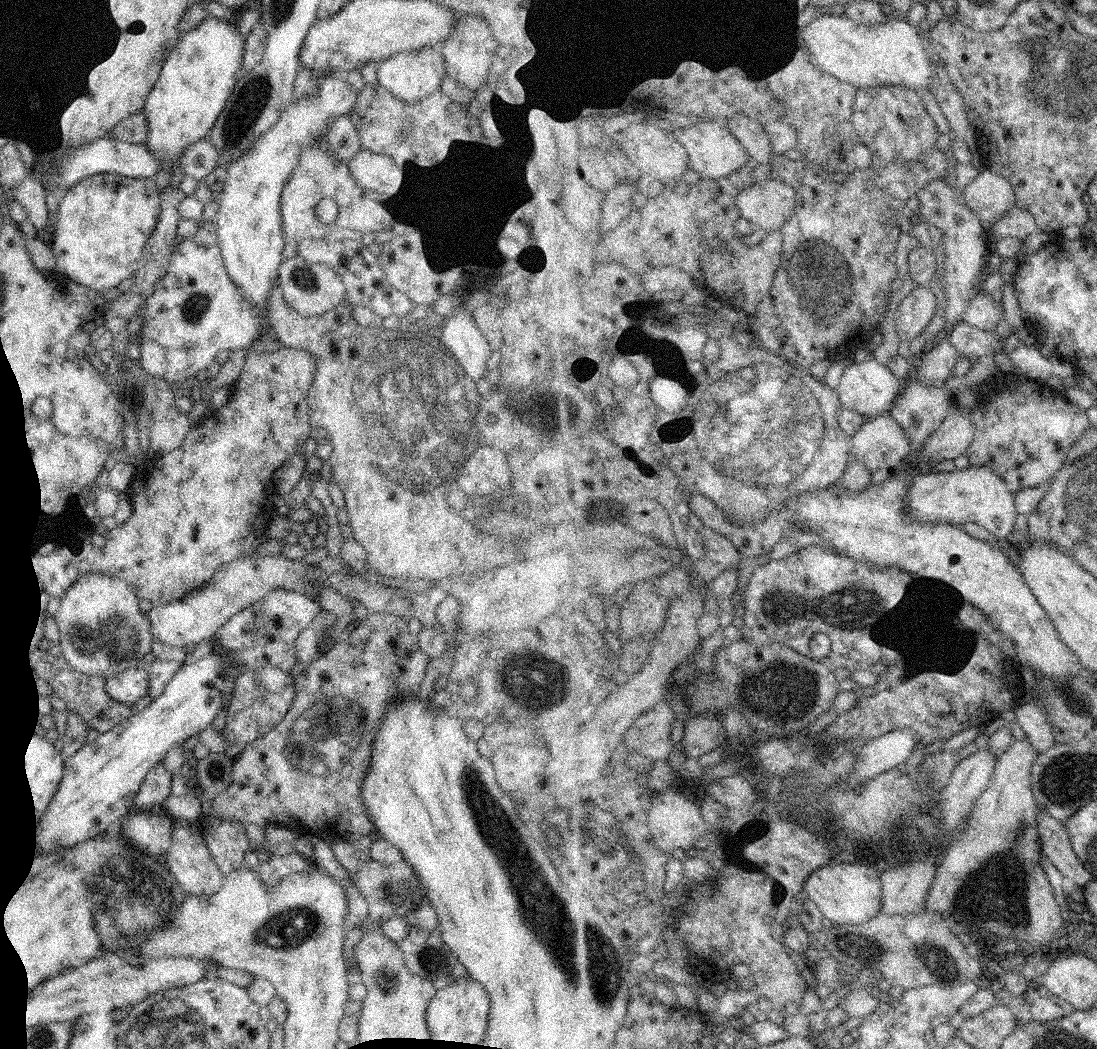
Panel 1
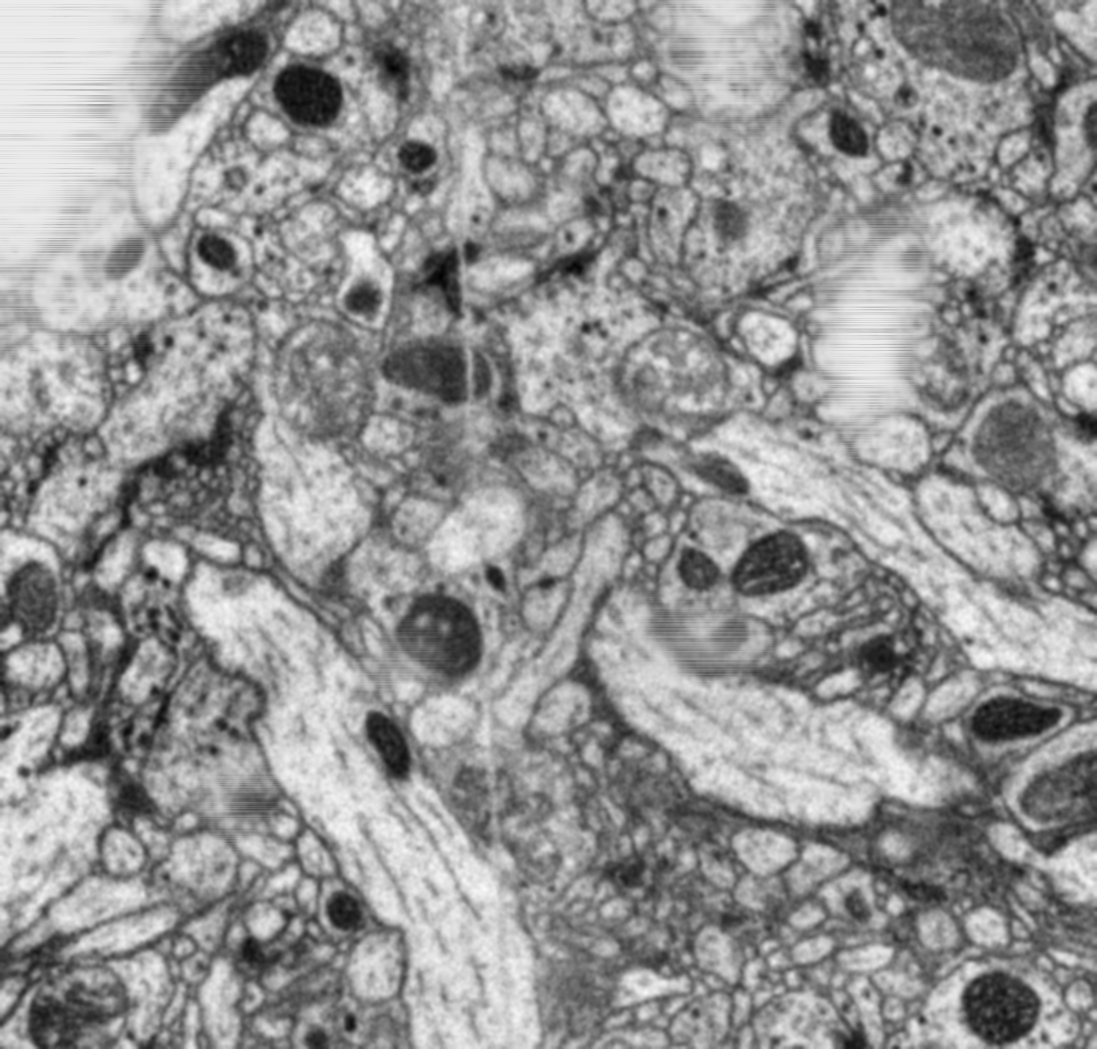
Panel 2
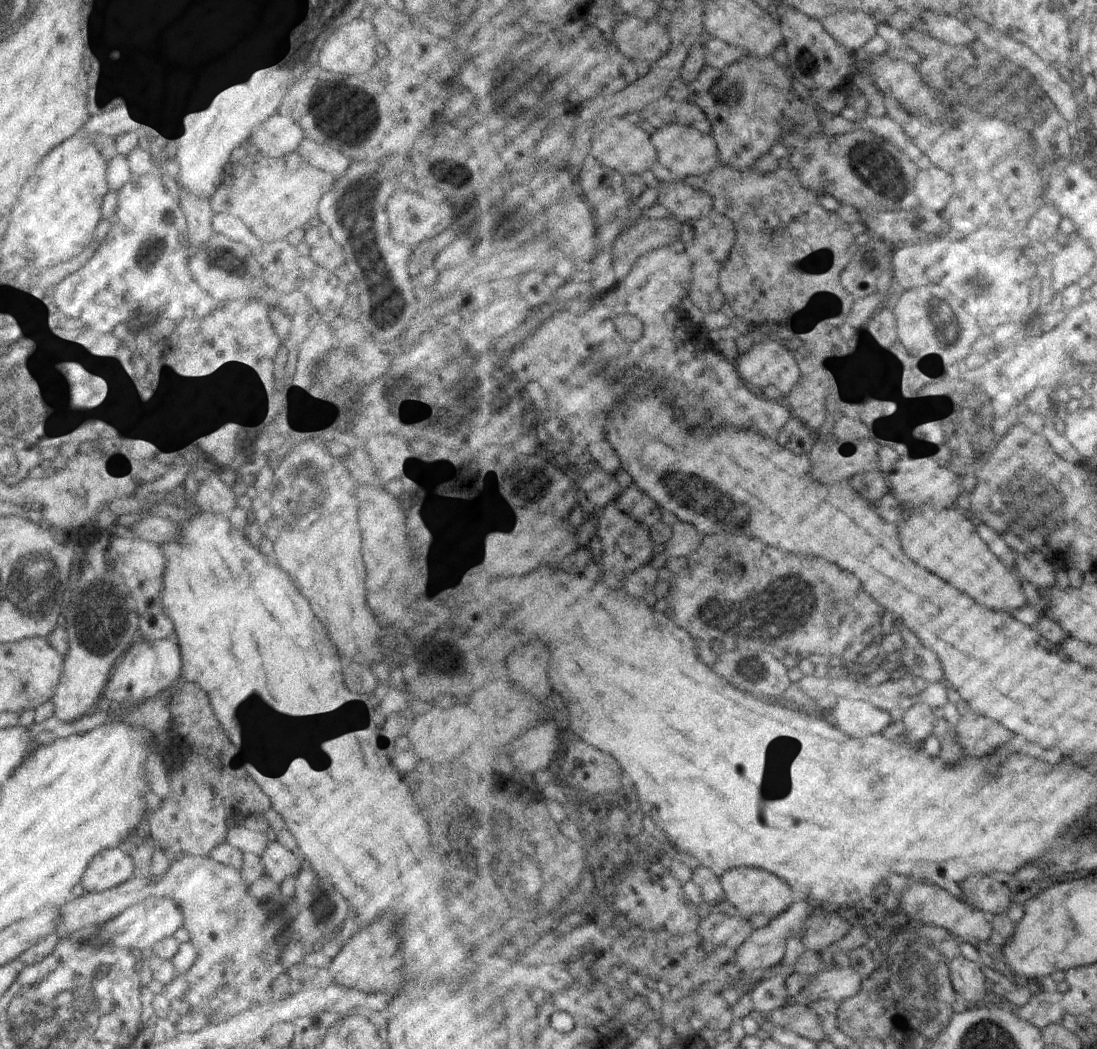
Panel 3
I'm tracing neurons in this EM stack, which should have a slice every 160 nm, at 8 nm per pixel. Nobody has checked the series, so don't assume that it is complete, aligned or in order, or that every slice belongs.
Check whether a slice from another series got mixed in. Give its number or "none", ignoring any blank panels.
none

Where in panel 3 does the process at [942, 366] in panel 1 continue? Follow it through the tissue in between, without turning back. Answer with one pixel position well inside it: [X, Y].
[883, 334]

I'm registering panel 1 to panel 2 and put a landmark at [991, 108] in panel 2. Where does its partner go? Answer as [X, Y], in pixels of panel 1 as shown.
[1089, 156]

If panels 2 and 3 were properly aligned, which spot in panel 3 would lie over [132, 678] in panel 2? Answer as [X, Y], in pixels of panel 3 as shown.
[131, 682]

